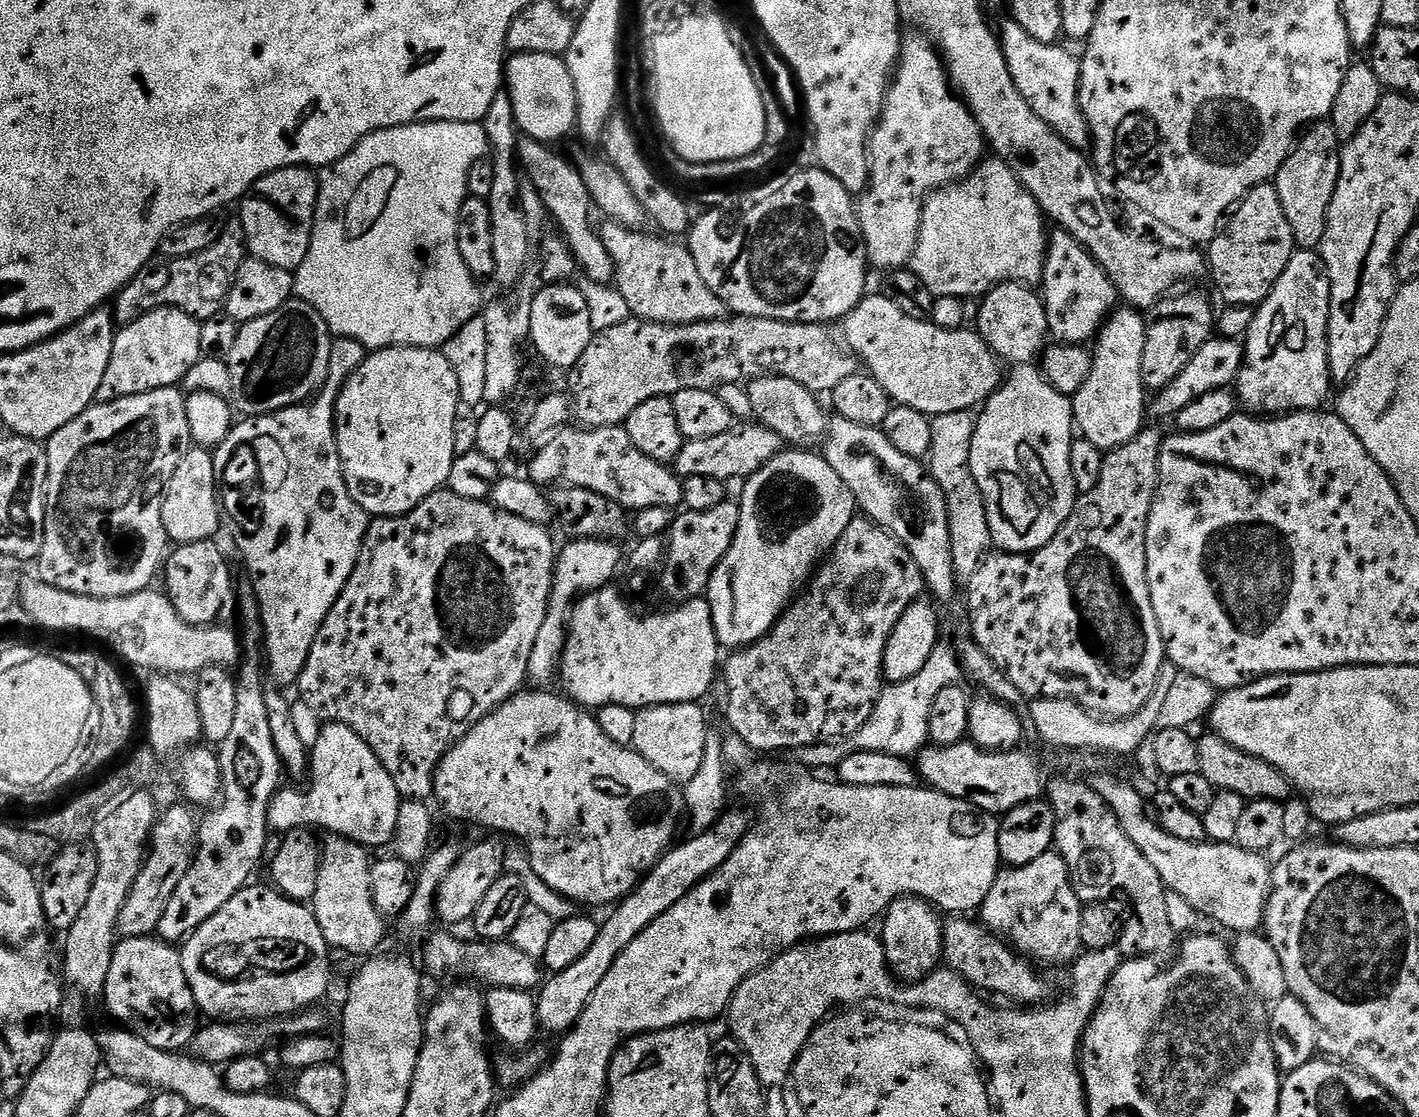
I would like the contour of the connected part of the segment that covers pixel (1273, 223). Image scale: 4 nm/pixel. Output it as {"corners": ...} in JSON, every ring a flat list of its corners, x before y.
{"corners":[[1269,182,1251,188,1227,217,1226,223,1207,245,1206,268,1210,276,1212,272,1212,280,1216,283,1216,288,1220,291,1225,305,1258,306,1268,297,1295,251,1297,246,1294,242,1294,234,1290,234,1290,222,1286,222,1286,214,1282,214,1282,202,1278,202,1278,190,1275,183]]}

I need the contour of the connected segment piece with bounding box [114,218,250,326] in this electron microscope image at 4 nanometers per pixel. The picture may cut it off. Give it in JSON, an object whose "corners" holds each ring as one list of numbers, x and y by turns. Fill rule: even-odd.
{"corners":[[232,218,220,230,220,237,206,250,193,256,165,259,164,264,148,264,114,297,114,320,123,326,142,318,159,308,180,308,198,321,209,320,224,312,224,303,230,294,230,286,238,274,238,266,249,259,246,230,239,219]]}

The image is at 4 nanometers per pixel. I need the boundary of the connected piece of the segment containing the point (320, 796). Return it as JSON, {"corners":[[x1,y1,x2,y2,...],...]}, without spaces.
{"corners":[[325,723,320,730,318,742,310,750,310,777,312,776,312,790,309,794,296,794,292,788,281,787,272,797,268,807,268,825,273,831,283,834,292,829,311,828,344,836,348,840,356,841,367,848,374,846,387,847,397,828,398,810,402,797,397,784,390,777,389,771,381,764,381,760,370,750,364,739,345,724]]}

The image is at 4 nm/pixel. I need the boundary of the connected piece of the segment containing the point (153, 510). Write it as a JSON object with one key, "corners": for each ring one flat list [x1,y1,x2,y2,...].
{"corners":[[179,387,159,388,150,390,146,394,134,394,130,398,118,398,109,404,95,403,74,422,62,426,58,434,54,434,46,442,48,453,48,486,44,498,44,545,38,557,40,564,39,579,45,584,54,586,58,590,66,590,70,594,79,596,93,596,94,598,118,598,139,592,147,592,153,587,152,579,161,575,170,552,170,541,166,530,162,526,162,502,164,488,170,482,174,470,178,470,178,462,193,447,190,434,190,421,186,418,186,396]]}

